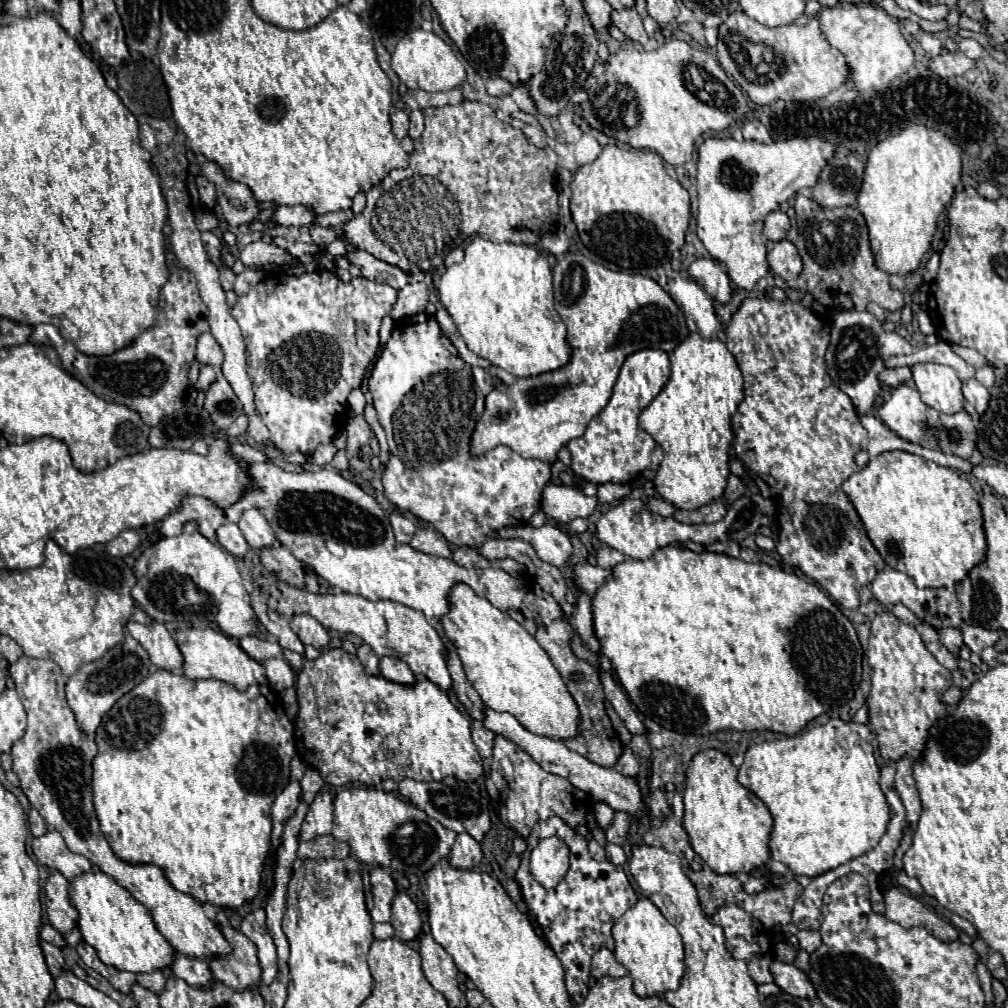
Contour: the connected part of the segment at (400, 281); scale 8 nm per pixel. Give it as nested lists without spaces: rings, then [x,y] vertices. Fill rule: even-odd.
[[[358,249],[350,251],[350,253],[346,253],[346,259],[352,265],[358,265],[362,271],[362,277],[366,277],[374,283],[384,283],[394,289],[402,289],[410,281],[410,275],[406,275],[402,269],[388,265],[384,261],[378,261],[376,257],[372,257],[366,251],[358,251]]]

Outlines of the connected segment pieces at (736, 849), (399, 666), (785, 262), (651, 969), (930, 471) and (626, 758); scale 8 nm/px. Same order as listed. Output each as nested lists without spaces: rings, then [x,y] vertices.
[[[716,749],[700,751],[686,773],[684,829],[700,859],[722,875],[752,873],[754,867],[762,867],[770,859],[768,843],[774,827],[772,815],[762,801],[750,801],[750,791],[738,783],[736,775],[738,769],[732,765],[730,757]]]
[[[382,657],[380,675],[384,675],[386,679],[390,679],[394,683],[414,683],[416,681],[410,667],[398,657]]]
[[[778,241],[776,247],[768,253],[768,263],[770,269],[780,275],[786,283],[794,281],[798,273],[802,271],[802,259],[798,255],[798,249],[790,241]]]
[[[640,899],[630,907],[612,929],[616,941],[616,961],[628,969],[634,981],[634,993],[638,997],[658,997],[664,991],[676,991],[684,975],[684,947],[682,937],[674,925],[670,925],[658,907],[650,899]]]
[[[888,451],[870,459],[870,463],[858,473],[852,473],[844,481],[842,489],[852,499],[872,545],[878,549],[886,565],[912,577],[916,587],[952,589],[956,583],[968,577],[968,571],[972,571],[972,567],[980,565],[986,559],[988,545],[982,507],[976,499],[974,487],[966,481],[964,475],[954,469],[940,467],[934,461],[926,461],[906,451]]]
[[[624,747],[624,753],[620,755],[620,759],[618,759],[618,763],[616,763],[616,771],[620,771],[624,777],[634,777],[636,773],[638,773],[638,761],[636,761],[636,757],[632,755],[632,751],[630,751],[630,747]]]

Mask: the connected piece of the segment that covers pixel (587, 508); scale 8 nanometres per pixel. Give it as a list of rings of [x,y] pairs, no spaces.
[[[548,483],[542,493],[542,511],[560,525],[566,525],[577,517],[588,518],[594,512],[596,503],[596,496],[586,497],[578,489],[554,483]]]

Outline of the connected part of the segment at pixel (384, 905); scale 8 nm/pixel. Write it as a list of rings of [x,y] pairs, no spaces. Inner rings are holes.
[[[374,867],[370,871],[370,883],[372,883],[370,891],[374,897],[374,909],[370,911],[372,921],[374,923],[388,921],[390,919],[390,905],[396,895],[396,885],[394,885],[392,877],[382,867]]]

